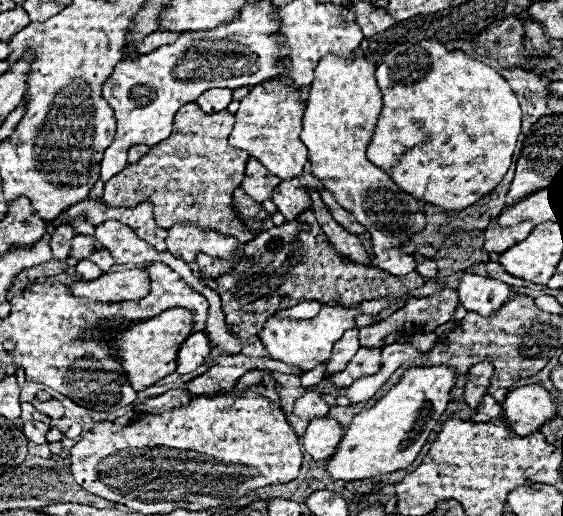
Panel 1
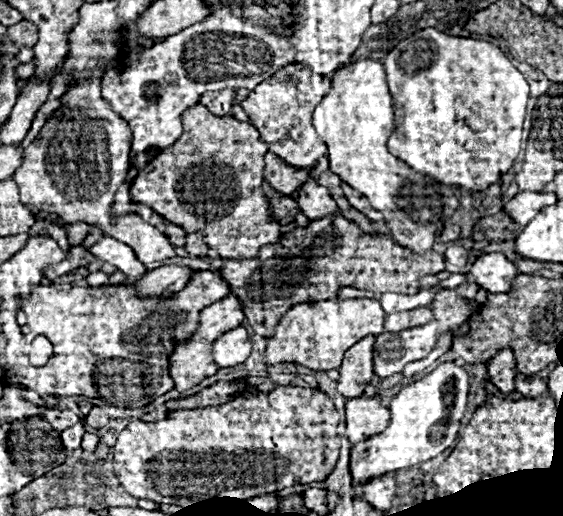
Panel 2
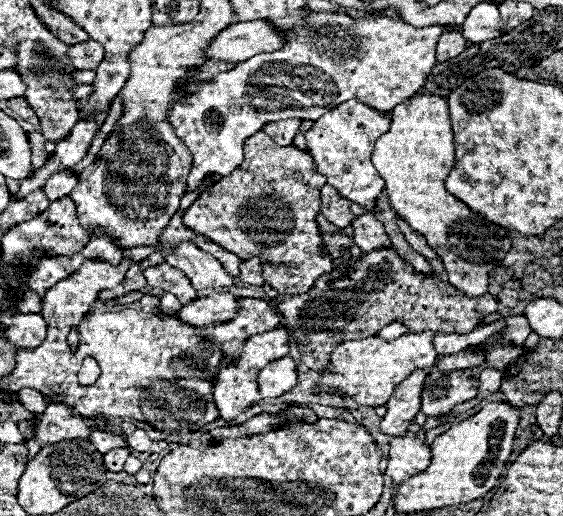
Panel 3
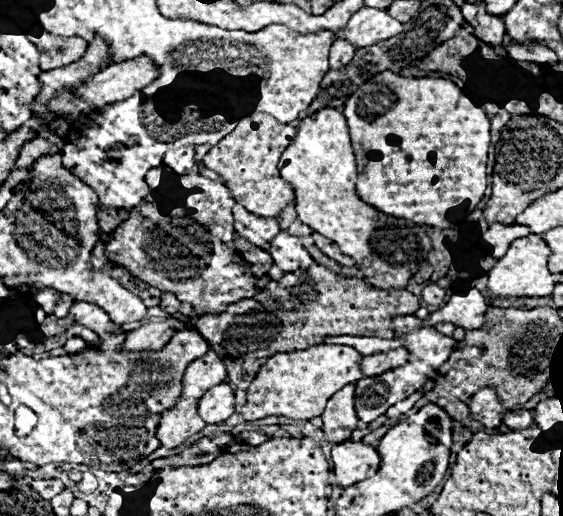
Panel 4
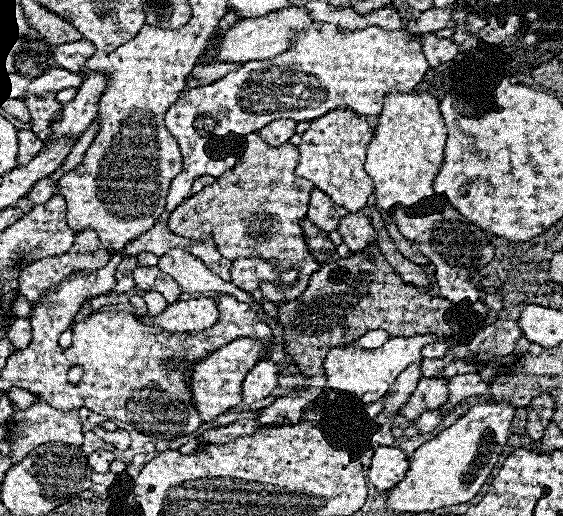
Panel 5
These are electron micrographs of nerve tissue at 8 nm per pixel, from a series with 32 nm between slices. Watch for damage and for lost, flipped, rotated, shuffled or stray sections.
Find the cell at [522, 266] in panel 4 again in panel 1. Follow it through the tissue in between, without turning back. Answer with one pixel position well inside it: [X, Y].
[535, 260]

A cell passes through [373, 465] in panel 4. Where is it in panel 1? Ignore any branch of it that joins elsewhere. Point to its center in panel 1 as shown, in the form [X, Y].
[324, 436]

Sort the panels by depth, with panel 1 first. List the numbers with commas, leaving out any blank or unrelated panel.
1, 5, 3, 2, 4

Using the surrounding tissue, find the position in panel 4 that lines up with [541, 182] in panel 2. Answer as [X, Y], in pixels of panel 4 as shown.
[511, 215]

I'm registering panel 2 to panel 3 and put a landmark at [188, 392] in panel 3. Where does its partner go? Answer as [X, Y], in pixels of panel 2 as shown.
[140, 366]

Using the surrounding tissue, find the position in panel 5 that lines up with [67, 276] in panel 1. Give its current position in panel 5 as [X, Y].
[132, 305]

